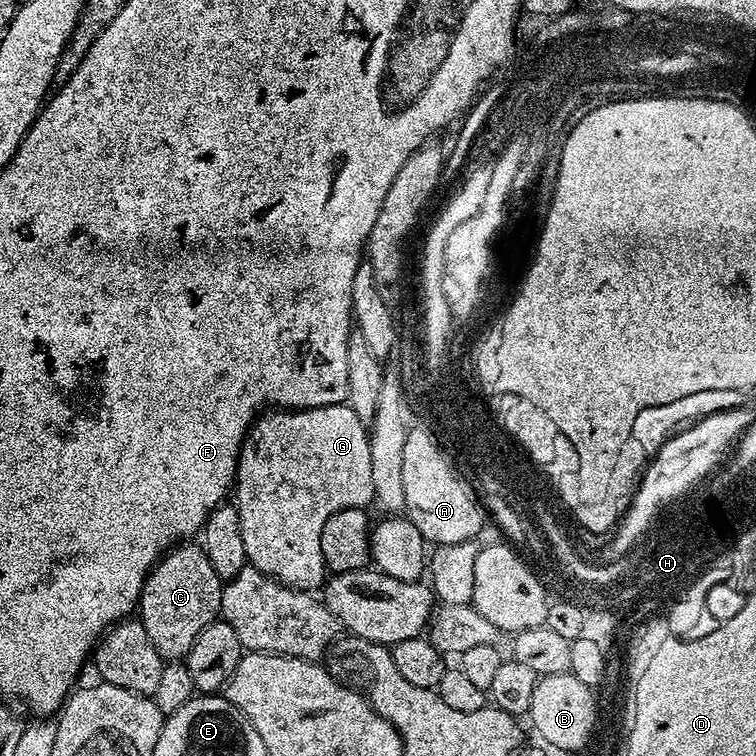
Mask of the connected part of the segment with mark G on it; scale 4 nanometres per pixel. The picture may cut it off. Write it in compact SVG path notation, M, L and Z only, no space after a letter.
M347 403L307 410L268 410L253 420L240 448L240 459L236 462L234 503L238 510L238 522L242 526L242 546L246 546L248 564L257 568L262 575L271 576L276 583L283 584L285 588L297 588L299 592L315 593L323 589L326 583L326 569L322 558L322 526L326 526L326 518L330 518L330 514L338 514L338 510L347 508L367 509L373 501L374 477L370 474L370 432L365 421L360 420L356 411L349 408Z

